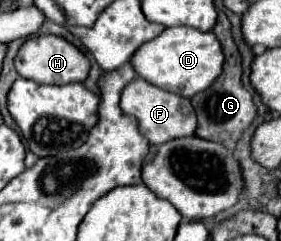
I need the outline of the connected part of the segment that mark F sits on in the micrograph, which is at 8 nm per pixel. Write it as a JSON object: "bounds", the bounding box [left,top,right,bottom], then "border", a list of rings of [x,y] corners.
{"bounds":[121,78,195,144],"border":[[[133,78],[127,88],[123,88],[121,92],[121,110],[127,116],[137,118],[139,122],[139,132],[151,142],[151,144],[163,144],[167,140],[173,138],[181,138],[181,136],[191,136],[195,134],[195,110],[191,108],[191,102],[183,96],[171,94],[167,90],[161,90],[153,84],[149,84],[143,78]]]}

